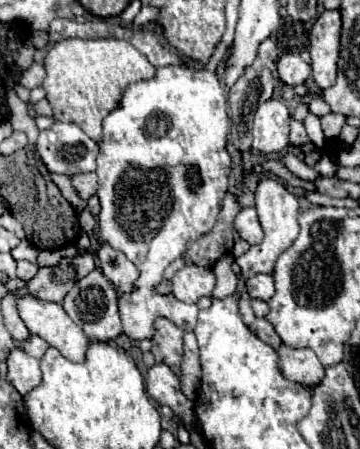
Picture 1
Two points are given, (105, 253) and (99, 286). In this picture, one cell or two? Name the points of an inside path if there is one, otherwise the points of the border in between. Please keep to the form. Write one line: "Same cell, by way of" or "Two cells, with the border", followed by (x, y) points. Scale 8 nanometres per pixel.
Two cells, with the border (98, 267), (102, 271), (102, 274), (104, 274), (104, 276), (114, 285), (114, 288), (116, 288), (119, 295)

